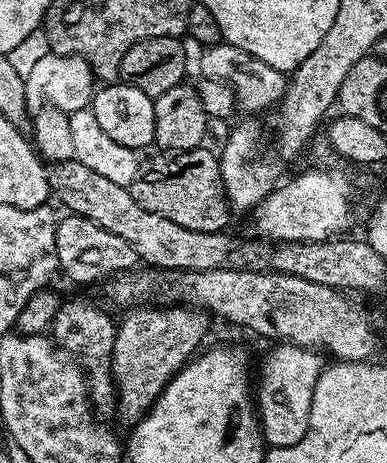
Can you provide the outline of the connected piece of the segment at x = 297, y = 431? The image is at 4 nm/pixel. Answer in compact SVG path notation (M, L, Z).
M280 342L275 345L276 349L264 360L260 368L260 380L254 384L254 403L258 409L260 426L264 433L264 439L271 447L294 446L294 442L302 442L302 438L308 432L310 422L310 402L314 398L314 386L318 382L322 371L322 359L319 351L303 348L297 344Z

